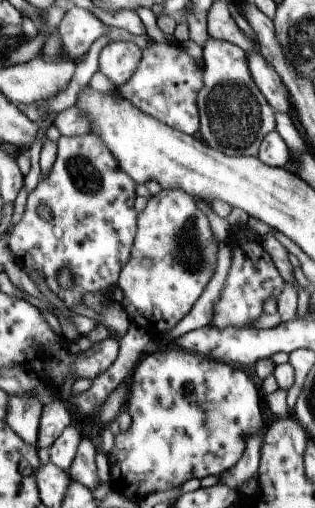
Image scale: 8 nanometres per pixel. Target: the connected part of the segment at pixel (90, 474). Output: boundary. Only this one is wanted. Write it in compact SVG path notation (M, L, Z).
M81 436L73 461L68 470L68 477L81 483L89 491L101 484L103 479L96 475L95 455L99 452L93 447L93 443L86 437Z

